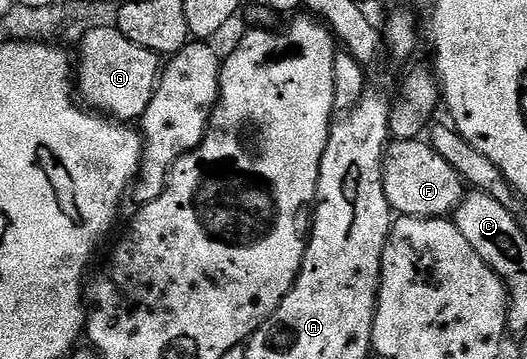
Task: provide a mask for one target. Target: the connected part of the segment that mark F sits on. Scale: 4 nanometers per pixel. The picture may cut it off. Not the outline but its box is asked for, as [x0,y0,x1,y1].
[383,138,467,219]

